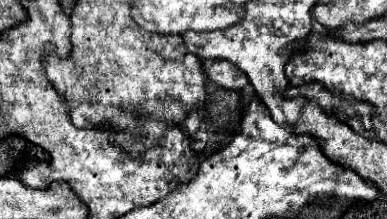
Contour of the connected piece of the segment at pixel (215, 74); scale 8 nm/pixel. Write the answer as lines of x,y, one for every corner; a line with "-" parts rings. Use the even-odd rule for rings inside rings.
224,60
208,64
206,76
216,86
228,88
228,90
242,90
248,84
248,78
238,68
232,68
232,64
228,64

